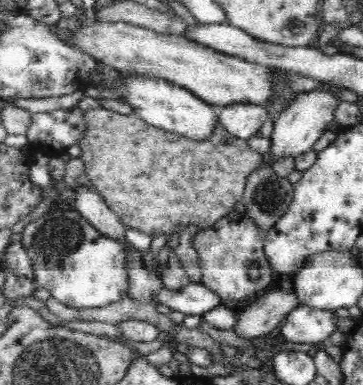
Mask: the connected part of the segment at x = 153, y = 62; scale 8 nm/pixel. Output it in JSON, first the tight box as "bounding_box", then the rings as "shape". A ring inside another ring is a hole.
{"bounding_box":[73,21,272,107],"shape":[[[117,21],[117,24],[95,24],[75,30],[73,47],[119,72],[166,80],[217,106],[252,101],[266,107],[266,102],[272,97],[272,78],[267,66],[226,55],[185,35],[167,35],[141,25]]]}

